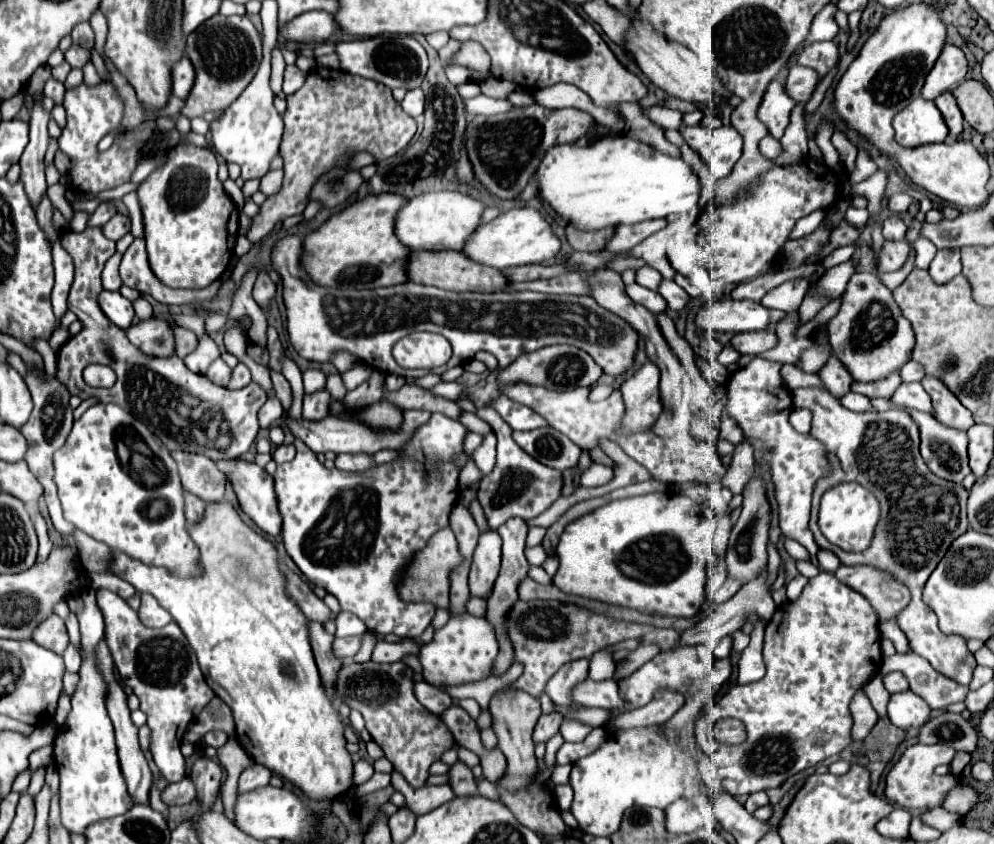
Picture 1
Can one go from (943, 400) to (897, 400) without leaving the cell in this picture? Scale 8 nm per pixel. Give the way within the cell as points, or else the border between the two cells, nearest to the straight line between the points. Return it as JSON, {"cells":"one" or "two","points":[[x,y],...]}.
{"cells":"two","points":[[921,383],[923,385],[923,388],[925,389],[925,392],[927,392],[927,394],[929,394],[929,396],[931,397],[932,413]]}

